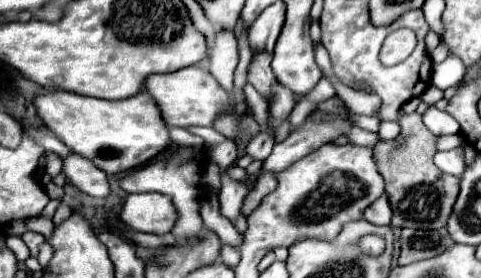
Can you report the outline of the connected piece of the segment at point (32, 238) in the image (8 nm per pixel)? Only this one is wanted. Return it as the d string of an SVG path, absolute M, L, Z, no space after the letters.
M26 231L26 233L22 235L22 239L24 239L24 243L28 245L30 255L32 255L32 257L38 257L38 249L40 249L40 245L46 241L44 235L42 235L42 233L36 233L36 231Z

